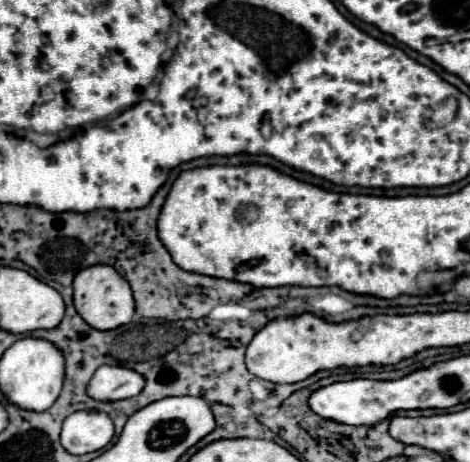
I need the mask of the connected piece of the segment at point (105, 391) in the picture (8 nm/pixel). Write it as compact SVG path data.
M103 365L93 373L87 385L87 395L95 401L121 401L135 397L143 387L145 379L141 379L135 371Z

